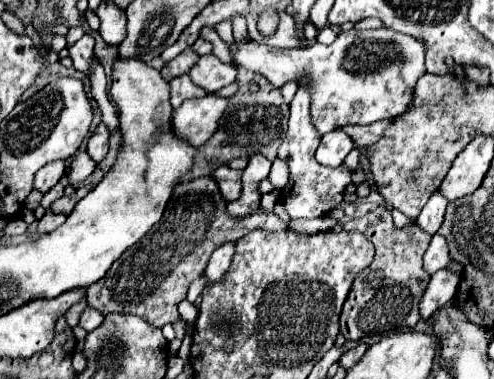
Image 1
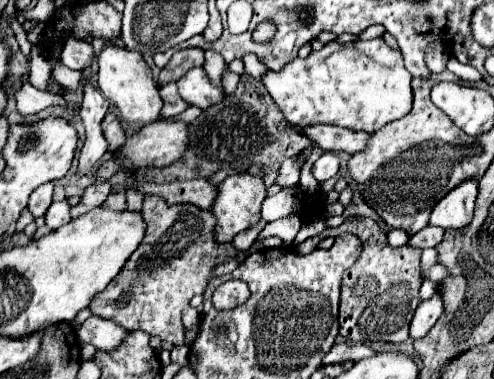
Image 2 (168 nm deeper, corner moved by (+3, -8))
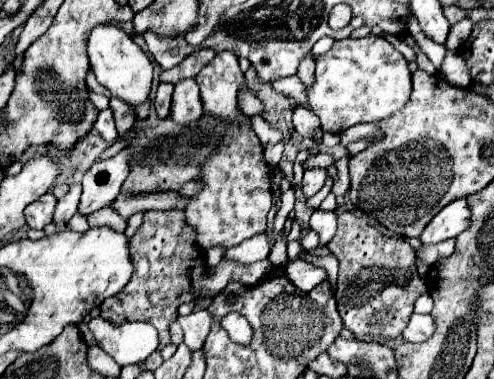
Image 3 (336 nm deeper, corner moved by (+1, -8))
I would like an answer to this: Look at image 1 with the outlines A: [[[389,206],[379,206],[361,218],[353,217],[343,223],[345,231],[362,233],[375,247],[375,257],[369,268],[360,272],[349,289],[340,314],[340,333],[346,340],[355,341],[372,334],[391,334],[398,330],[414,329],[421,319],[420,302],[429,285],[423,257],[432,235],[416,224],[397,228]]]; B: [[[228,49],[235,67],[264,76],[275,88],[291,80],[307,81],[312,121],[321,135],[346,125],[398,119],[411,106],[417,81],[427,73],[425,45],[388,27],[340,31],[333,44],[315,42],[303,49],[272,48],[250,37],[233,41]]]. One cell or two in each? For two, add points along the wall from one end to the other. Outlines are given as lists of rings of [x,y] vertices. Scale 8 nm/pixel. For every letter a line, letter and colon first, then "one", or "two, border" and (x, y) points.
A: one
B: one

